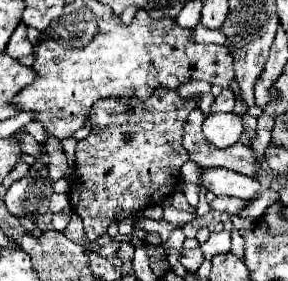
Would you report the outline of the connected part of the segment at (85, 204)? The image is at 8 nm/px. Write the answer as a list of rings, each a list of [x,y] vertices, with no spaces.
[[[158,87],[148,99],[138,97],[106,97],[100,99],[88,113],[90,135],[76,145],[74,173],[70,179],[70,205],[80,215],[88,243],[98,241],[114,217],[122,211],[142,211],[172,197],[180,183],[180,167],[190,159],[190,153],[182,147],[186,117],[200,103],[198,97],[182,97],[174,89]]]

